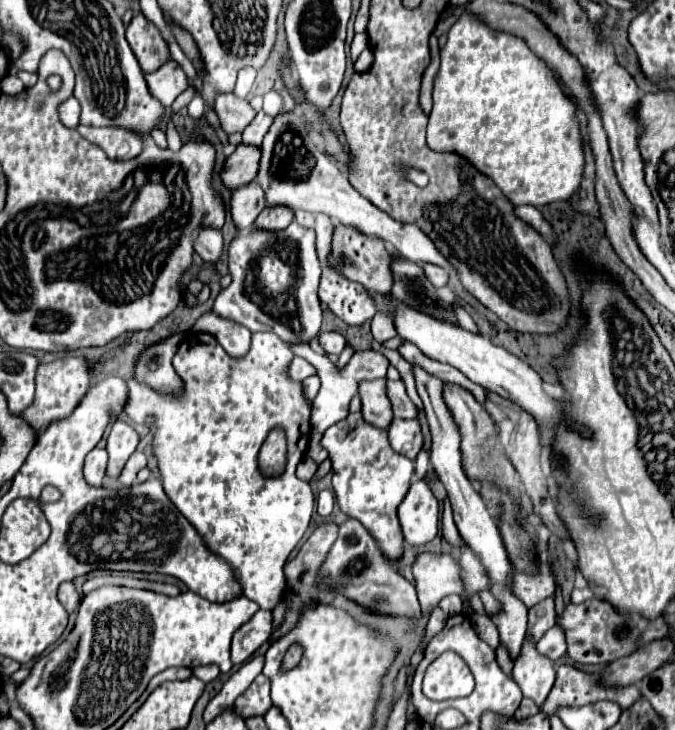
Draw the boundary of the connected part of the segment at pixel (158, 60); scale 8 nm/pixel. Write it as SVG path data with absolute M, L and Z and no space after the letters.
M142 12L136 14L128 24L126 40L144 72L154 72L170 60L168 42L162 38L158 26L150 22Z

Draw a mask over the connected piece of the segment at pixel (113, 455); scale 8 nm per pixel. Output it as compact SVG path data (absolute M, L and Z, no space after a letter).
M116 420L112 424L112 430L108 434L108 444L106 444L106 450L108 450L108 456L110 456L106 474L110 478L116 478L120 474L122 466L126 464L130 454L136 450L138 443L138 434L132 426L128 426L122 420Z

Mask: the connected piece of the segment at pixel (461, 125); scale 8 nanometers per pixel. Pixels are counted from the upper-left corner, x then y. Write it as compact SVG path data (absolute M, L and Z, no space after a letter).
M464 12L450 28L440 58L440 72L434 80L434 106L428 116L428 146L440 152L452 150L468 158L482 174L494 180L514 206L544 206L554 200L568 200L582 184L584 142L576 106L560 82L556 82L552 68L522 38L492 30L472 12Z

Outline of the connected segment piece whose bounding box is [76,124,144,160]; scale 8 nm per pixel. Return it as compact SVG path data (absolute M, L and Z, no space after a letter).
M78 124L76 130L90 142L96 142L98 146L102 146L106 150L106 154L116 160L128 160L128 158L138 156L138 152L142 150L142 144L144 144L142 134L134 134L132 130L122 130L116 126L94 128L94 126Z

